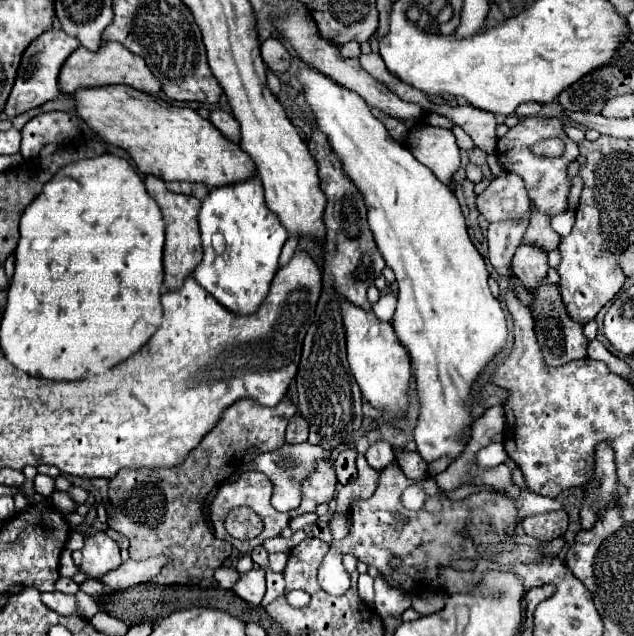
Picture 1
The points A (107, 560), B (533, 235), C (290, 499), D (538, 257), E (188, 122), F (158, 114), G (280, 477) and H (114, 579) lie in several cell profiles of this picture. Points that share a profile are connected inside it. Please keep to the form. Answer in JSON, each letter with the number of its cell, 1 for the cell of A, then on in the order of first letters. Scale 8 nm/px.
{"A":1,"B":2,"C":3,"D":4,"E":5,"F":5,"G":3,"H":6}

